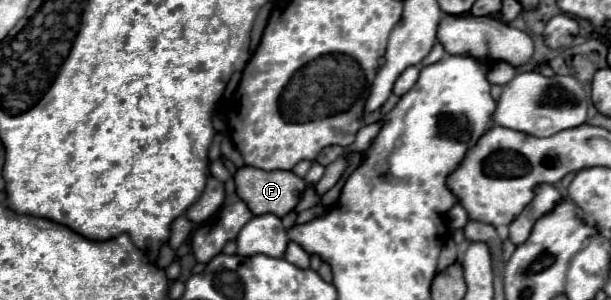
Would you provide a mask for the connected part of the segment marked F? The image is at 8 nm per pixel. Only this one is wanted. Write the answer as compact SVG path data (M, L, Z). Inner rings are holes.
M243 165L235 171L233 181L235 181L237 197L247 203L247 207L253 215L273 213L277 217L283 217L289 211L293 211L293 207L297 205L303 189L305 189L305 181L291 171L261 171L261 169L253 169L247 165Z

